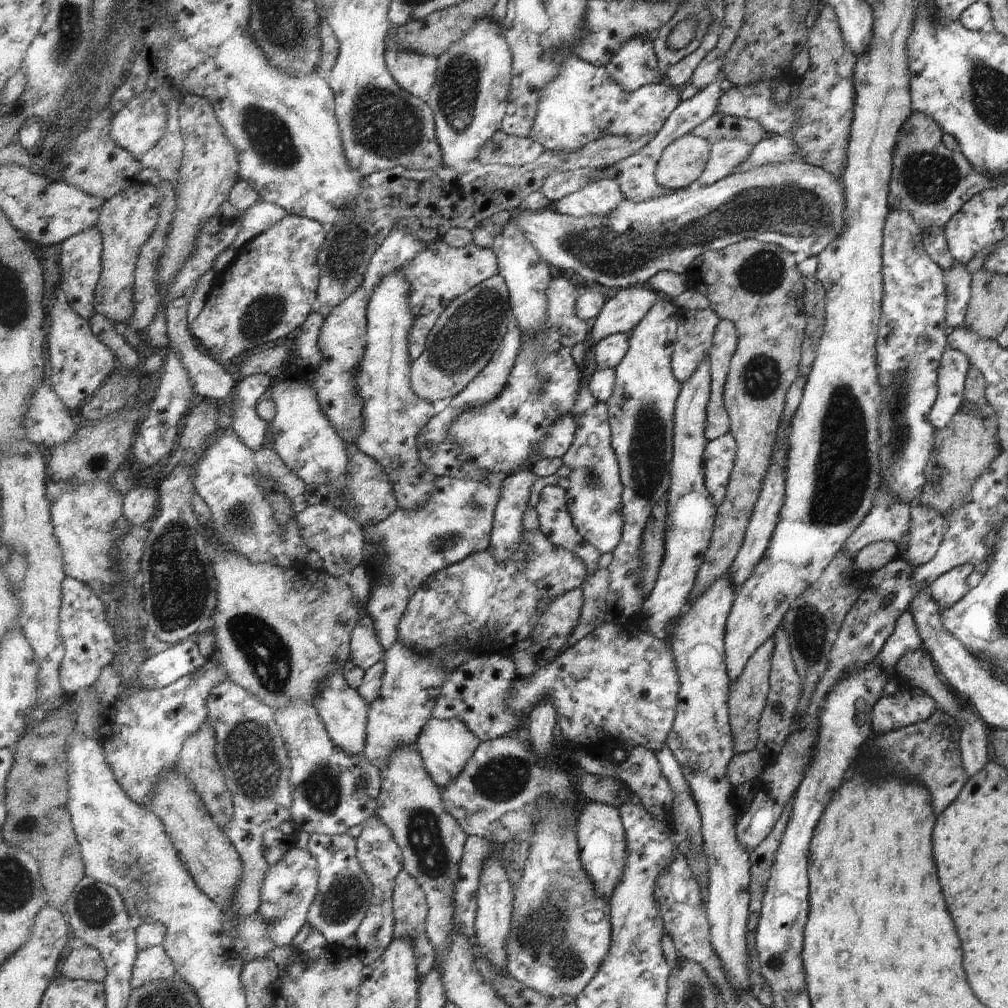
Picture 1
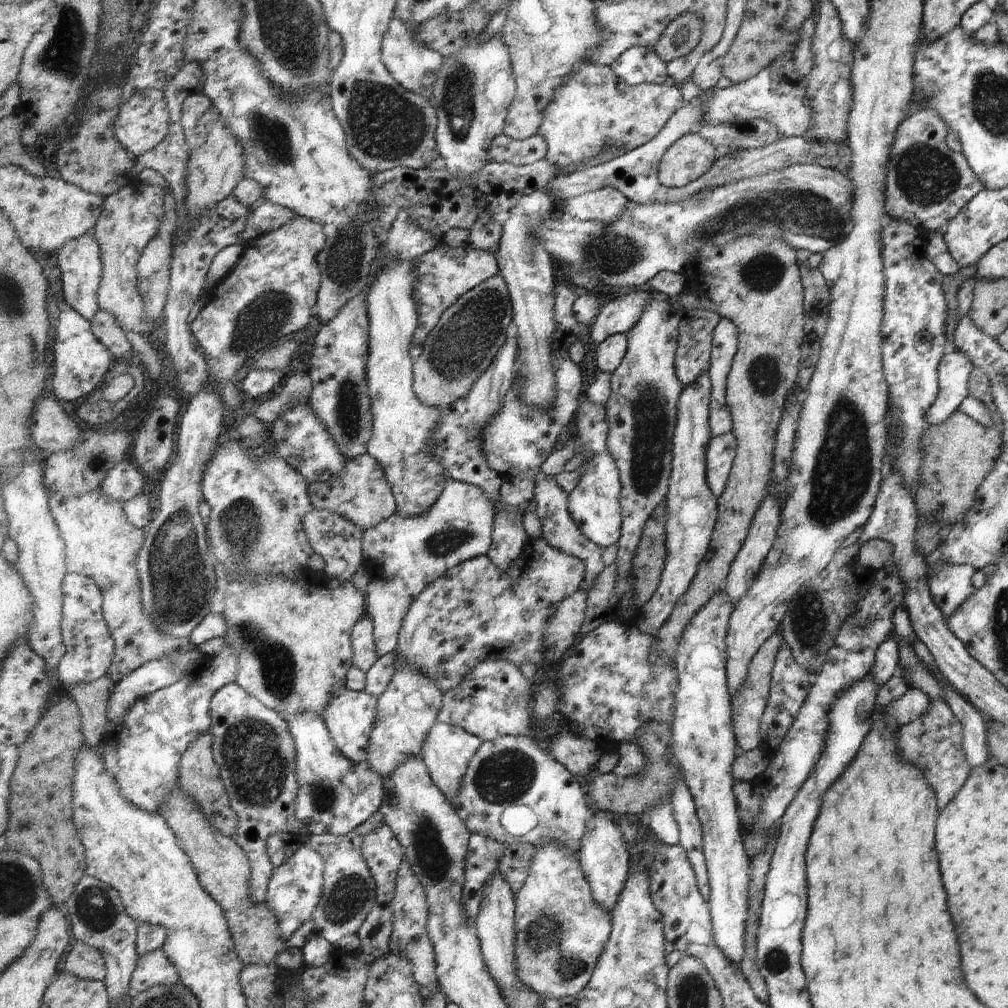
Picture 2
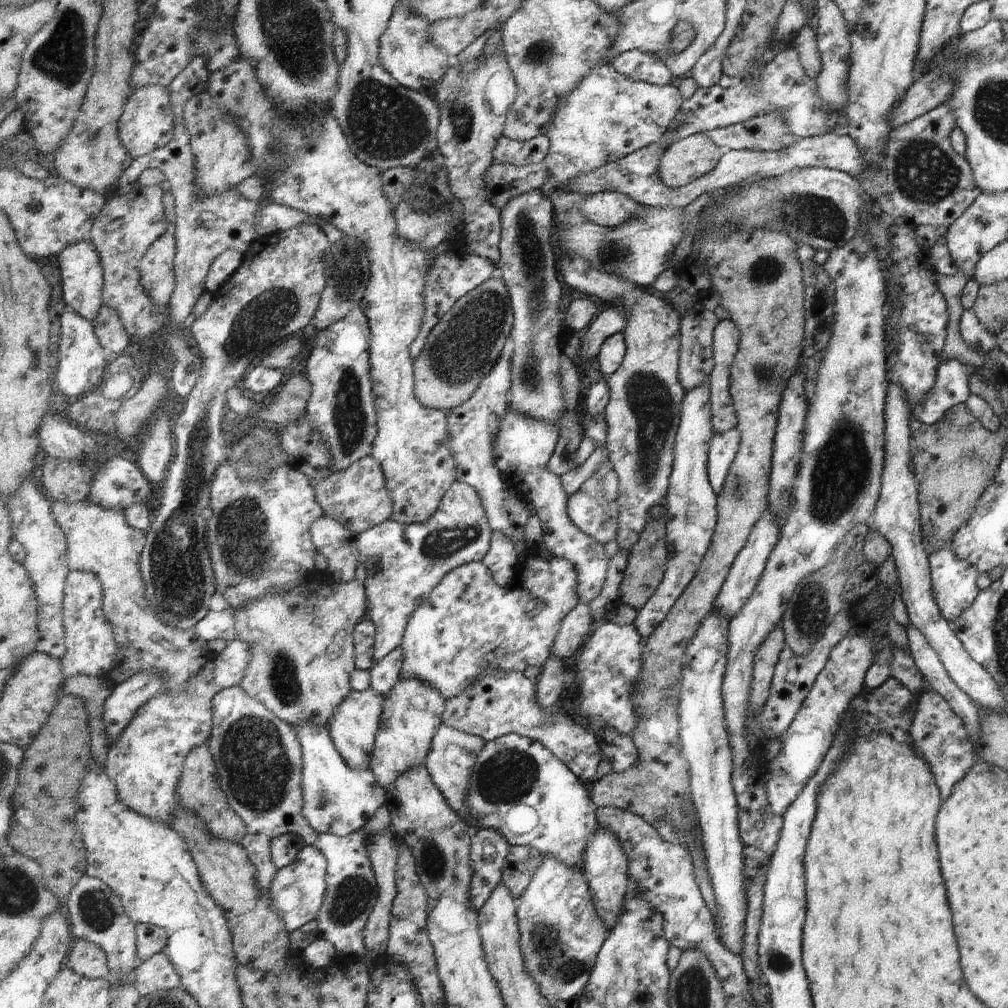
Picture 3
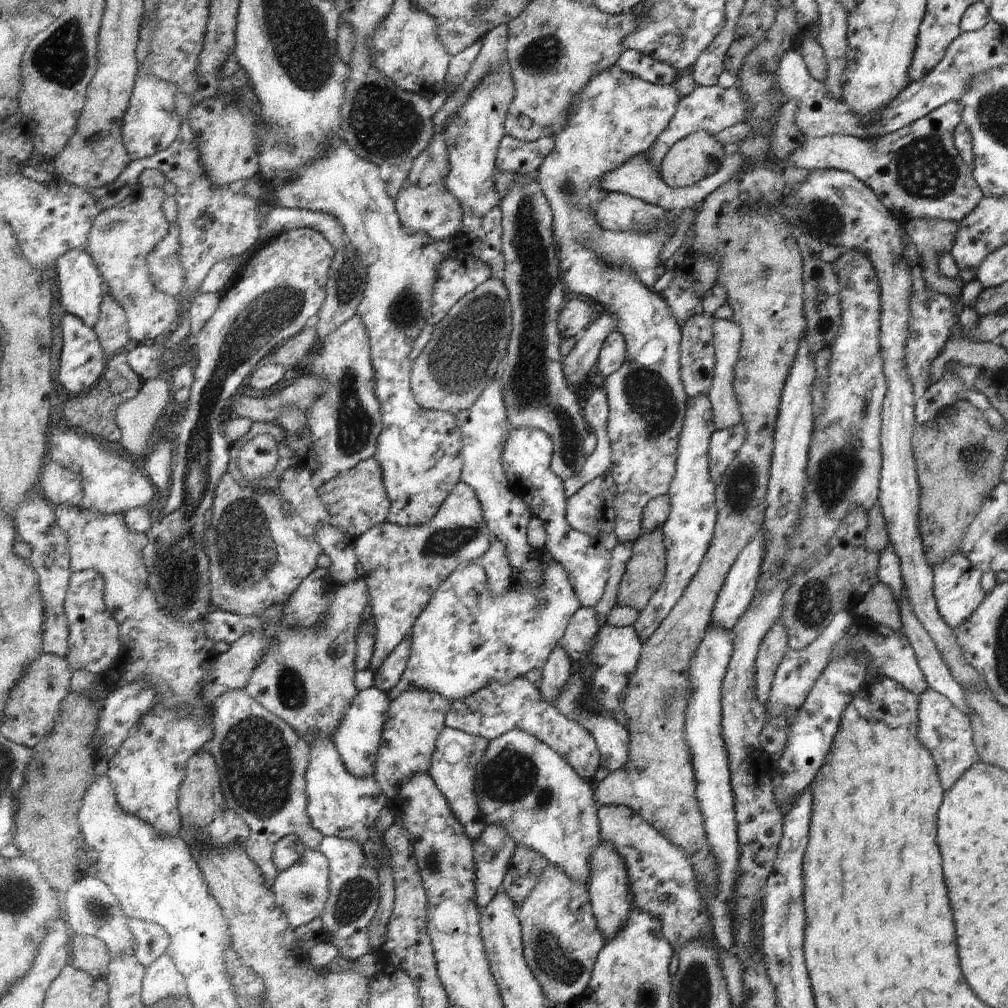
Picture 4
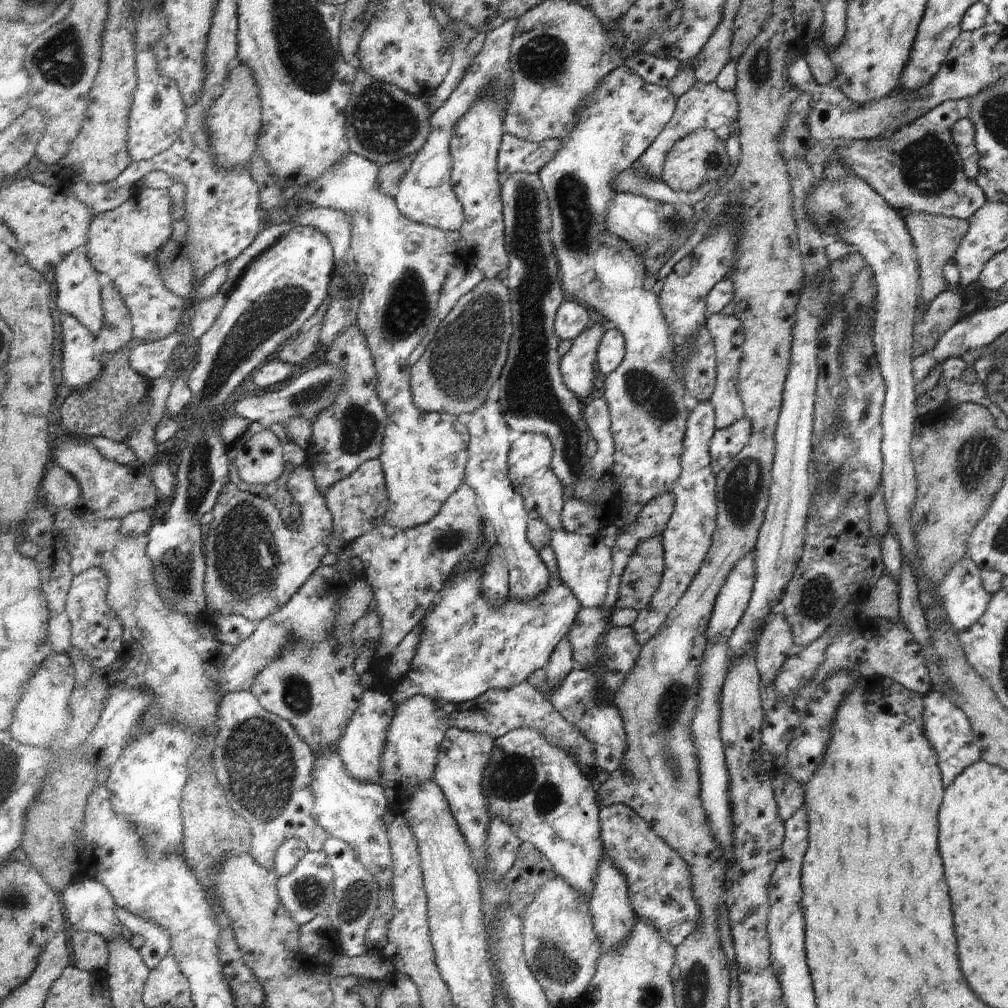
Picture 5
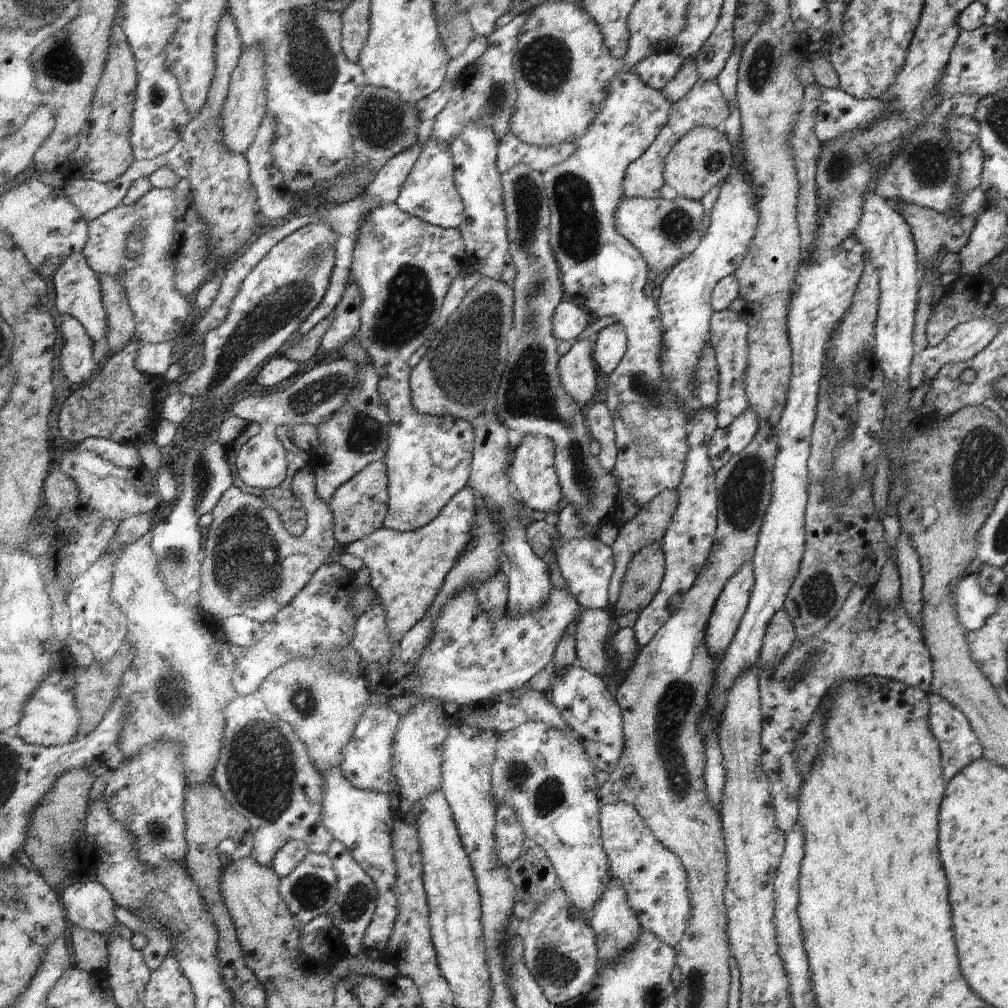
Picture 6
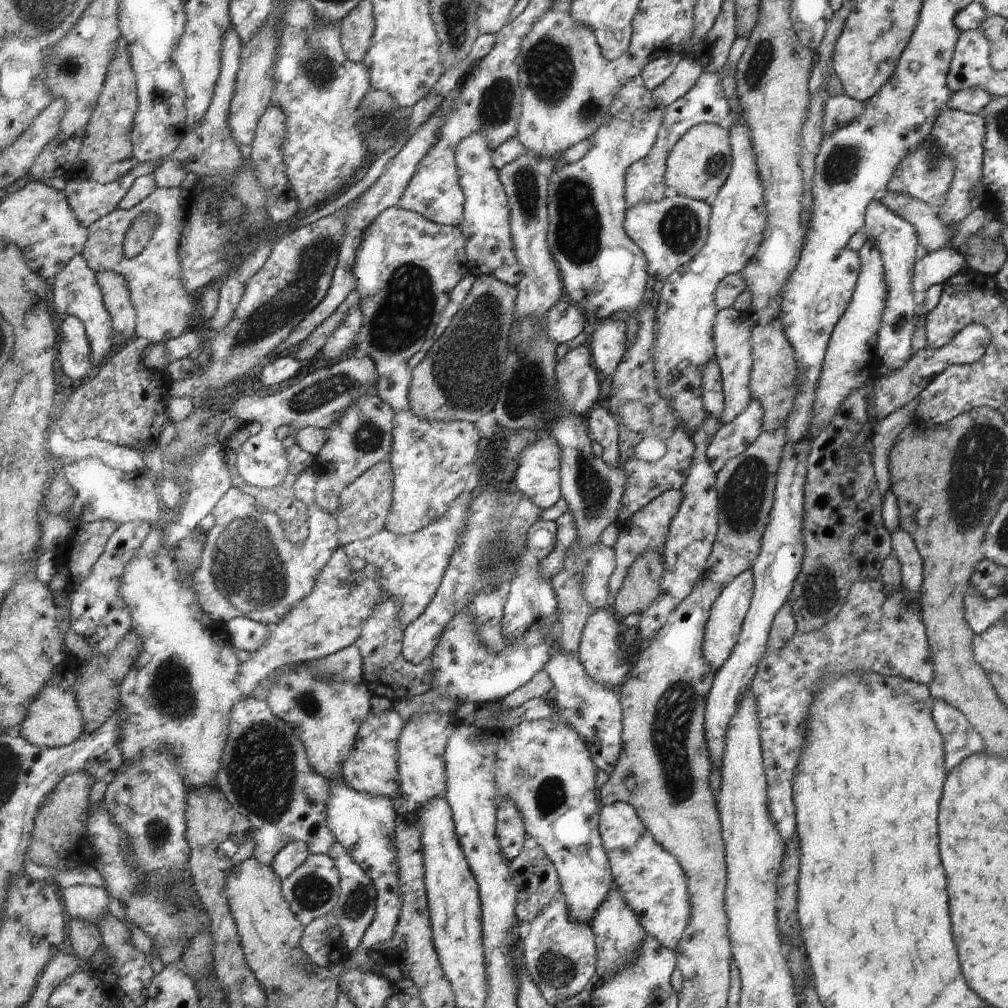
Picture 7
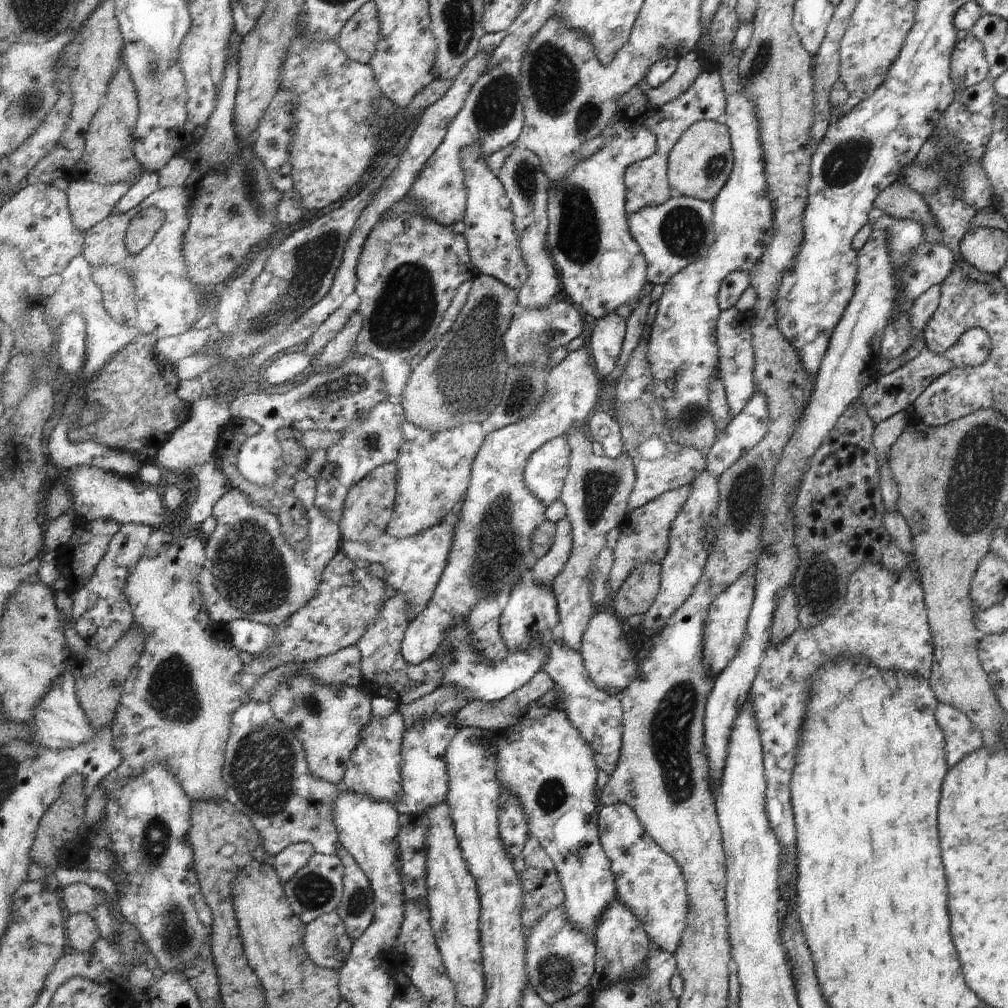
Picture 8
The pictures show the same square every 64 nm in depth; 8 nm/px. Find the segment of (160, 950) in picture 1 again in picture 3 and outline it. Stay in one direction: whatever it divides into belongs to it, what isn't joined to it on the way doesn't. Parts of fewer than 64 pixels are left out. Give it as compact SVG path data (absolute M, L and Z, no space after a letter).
M165 951L137 965L136 987L143 999L149 999L156 993L166 993L175 989L185 990L183 978L177 972L176 965Z

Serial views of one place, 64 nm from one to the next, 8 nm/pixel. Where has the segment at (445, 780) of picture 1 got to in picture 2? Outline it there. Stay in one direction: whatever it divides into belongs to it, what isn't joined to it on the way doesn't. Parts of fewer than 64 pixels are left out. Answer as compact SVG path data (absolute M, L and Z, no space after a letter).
M438 722L432 728L421 756L435 784L441 789L441 792L445 793L449 802L453 803L460 796L464 776L468 774L468 768L483 744L484 740L480 736L467 732L464 728L458 726Z

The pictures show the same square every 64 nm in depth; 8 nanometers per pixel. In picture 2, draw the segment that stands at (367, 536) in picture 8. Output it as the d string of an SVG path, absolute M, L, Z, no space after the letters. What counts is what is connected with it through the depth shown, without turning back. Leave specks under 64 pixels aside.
M369 453L347 461L333 486L335 488L331 488L329 492L323 492L323 484L313 484L313 500L316 500L314 505L317 509L344 516L363 532L375 528L397 512L391 484L385 478L383 466Z

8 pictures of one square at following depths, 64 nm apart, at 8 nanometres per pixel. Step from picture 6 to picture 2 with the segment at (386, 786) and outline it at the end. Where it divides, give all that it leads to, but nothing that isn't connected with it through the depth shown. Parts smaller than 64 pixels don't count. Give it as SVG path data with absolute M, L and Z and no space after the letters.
M344 687L324 712L325 722L337 748L355 764L368 760L368 748L372 744L372 730L376 724L379 702L380 697L373 696L370 692L352 691Z

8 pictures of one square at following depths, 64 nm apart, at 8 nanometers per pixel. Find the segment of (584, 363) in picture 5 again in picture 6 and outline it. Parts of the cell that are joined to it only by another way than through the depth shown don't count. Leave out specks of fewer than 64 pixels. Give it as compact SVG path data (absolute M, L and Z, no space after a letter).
M593 338L574 342L573 348L560 358L561 382L577 401L579 408L589 406L597 394Z

